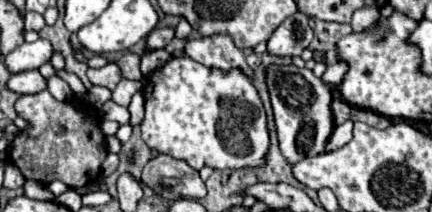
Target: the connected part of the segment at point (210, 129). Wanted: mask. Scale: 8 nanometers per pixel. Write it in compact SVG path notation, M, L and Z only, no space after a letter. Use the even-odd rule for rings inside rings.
M172 55L166 63L160 65L160 69L148 73L142 85L144 85L142 95L146 101L146 117L140 123L140 129L142 129L142 139L150 149L156 149L158 153L166 153L172 157L180 157L194 169L202 169L204 165L210 165L214 169L242 169L264 163L270 145L266 129L266 113L256 87L242 69L222 71L196 63L186 55L182 57Z

